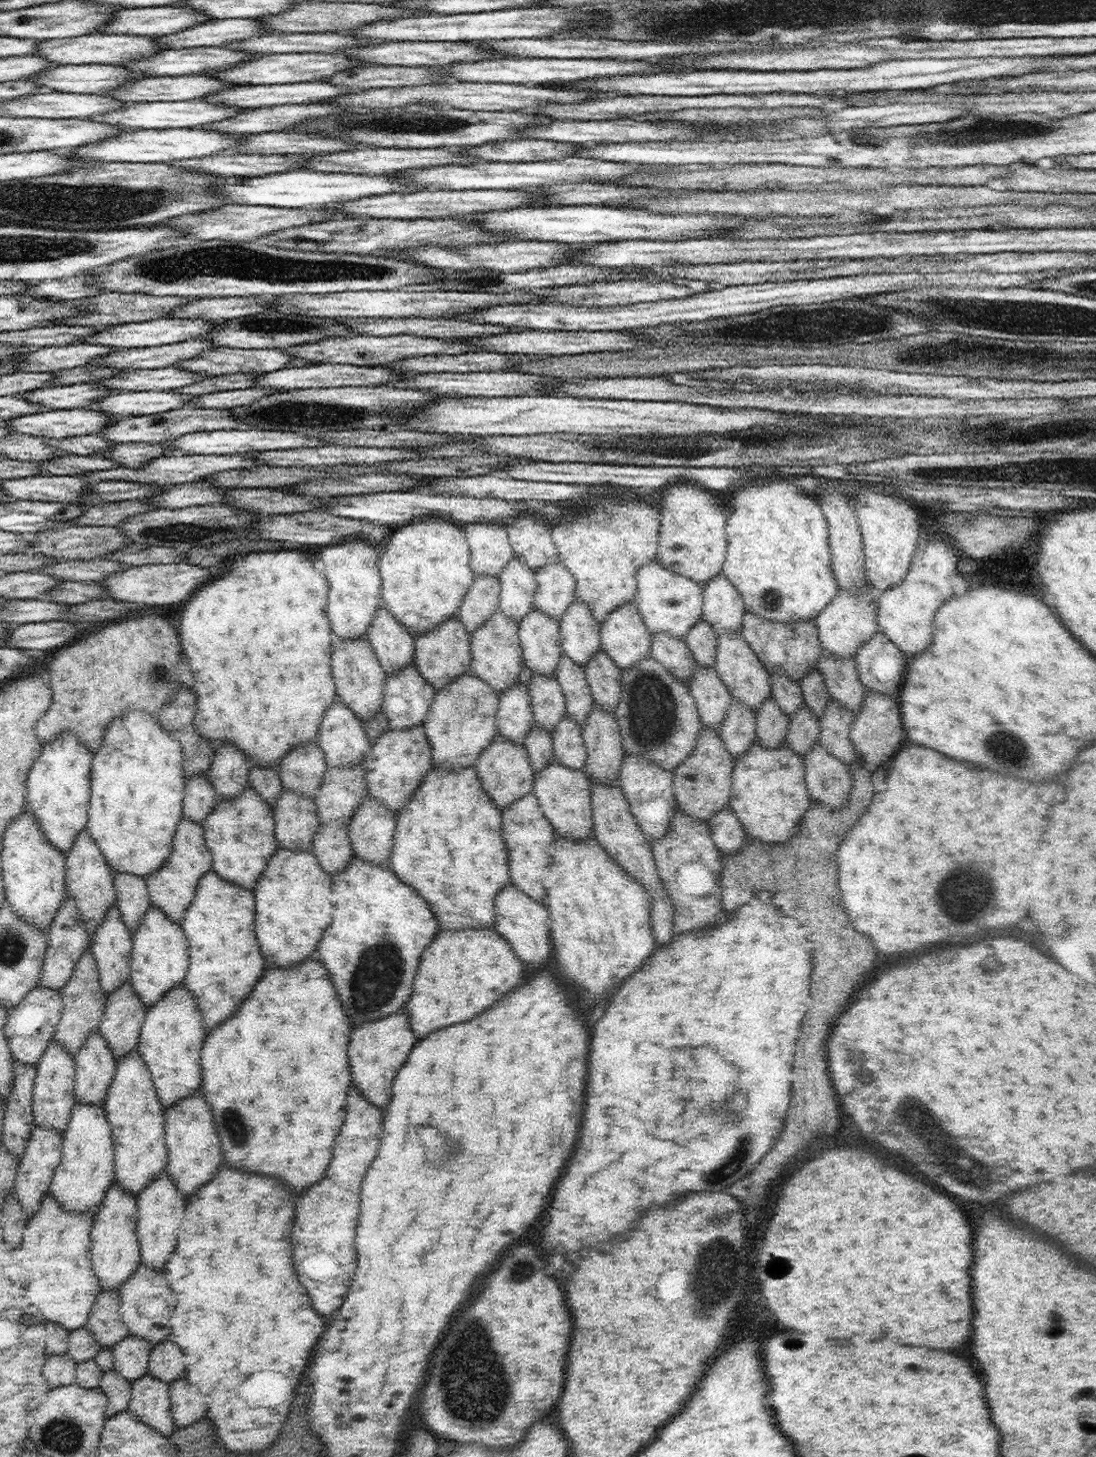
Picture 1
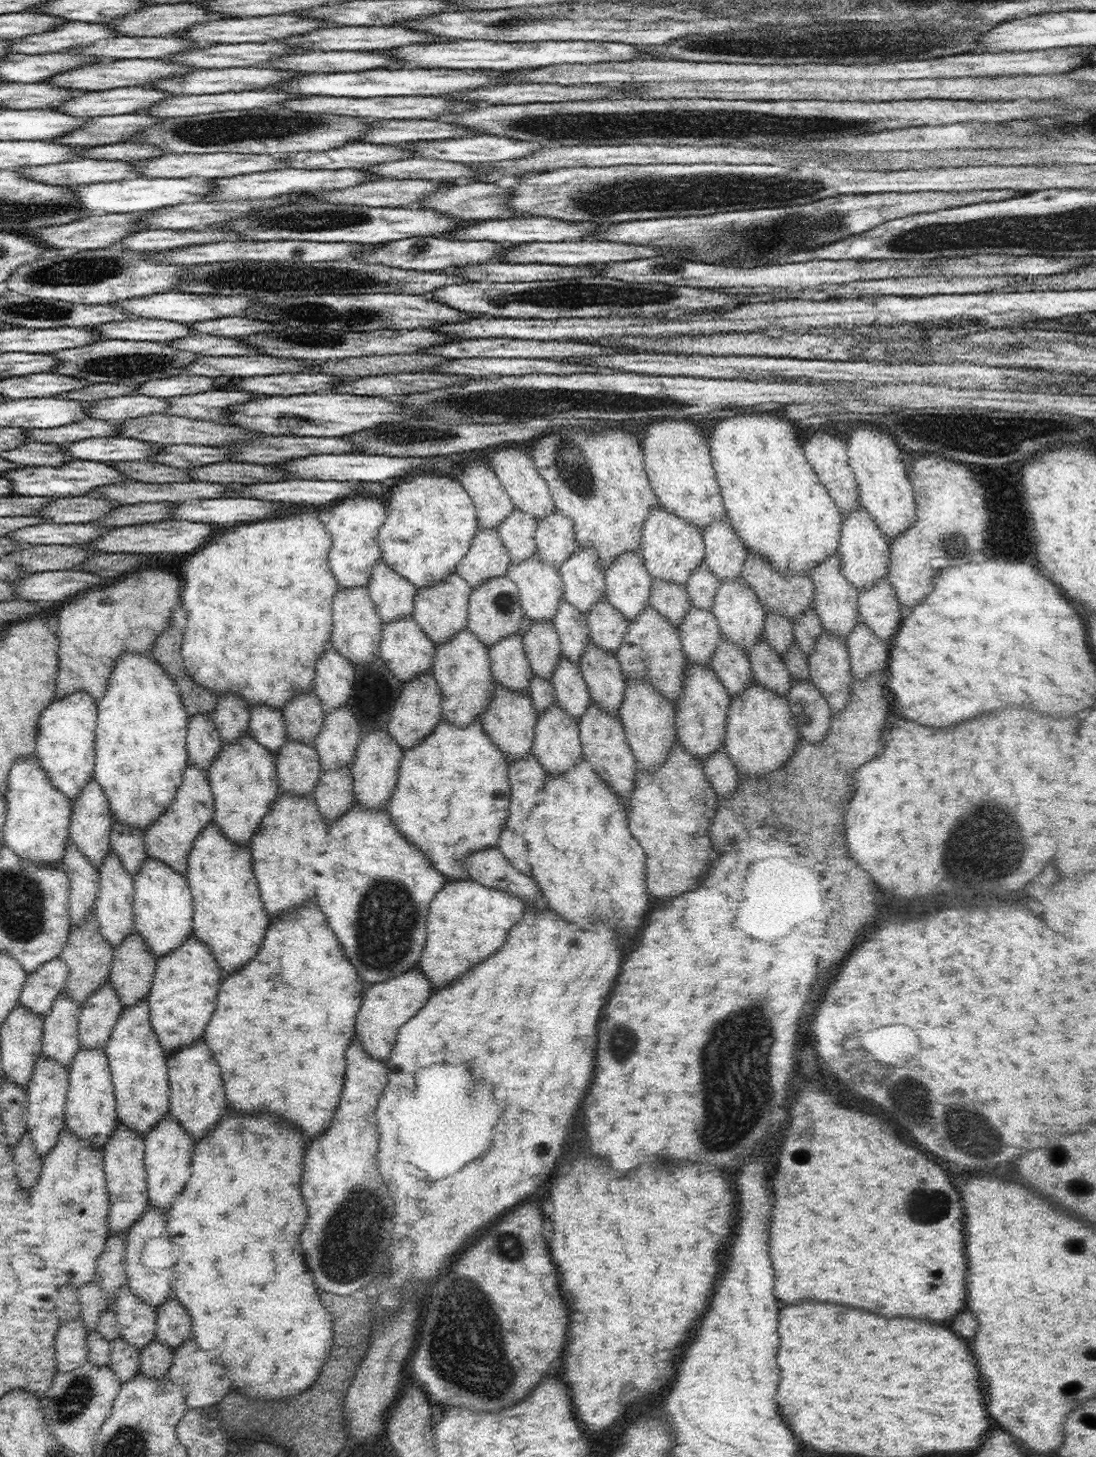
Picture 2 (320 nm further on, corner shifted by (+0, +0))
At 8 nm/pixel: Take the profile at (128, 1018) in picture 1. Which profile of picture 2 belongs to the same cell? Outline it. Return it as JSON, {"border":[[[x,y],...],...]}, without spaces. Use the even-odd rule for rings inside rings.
{"border":[[[132,932],[117,946],[109,980],[118,993],[123,1010],[138,1006],[140,1000],[148,998],[156,963],[157,958],[141,934]]]}

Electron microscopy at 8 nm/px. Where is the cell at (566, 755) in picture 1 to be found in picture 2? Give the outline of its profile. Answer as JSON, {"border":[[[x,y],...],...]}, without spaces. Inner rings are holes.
{"border":[[[560,657],[551,676],[555,688],[555,698],[577,721],[591,703],[588,690],[580,667],[569,658]]]}

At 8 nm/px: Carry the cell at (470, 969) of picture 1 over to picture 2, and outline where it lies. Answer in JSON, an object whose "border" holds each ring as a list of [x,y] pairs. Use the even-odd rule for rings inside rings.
{"border":[[[472,878],[450,880],[443,886],[430,903],[426,948],[420,958],[420,968],[430,978],[434,988],[438,990],[448,986],[478,962],[494,954],[506,942],[510,928],[522,918],[524,908],[526,904],[522,898],[482,886]]]}

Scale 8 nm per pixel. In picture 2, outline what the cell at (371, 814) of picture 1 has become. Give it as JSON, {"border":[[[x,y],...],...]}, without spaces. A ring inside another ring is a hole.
{"border":[[[387,726],[372,729],[361,737],[351,764],[354,798],[365,809],[379,809],[386,806],[390,794],[398,782],[398,766],[403,758],[403,748],[391,737]]]}

